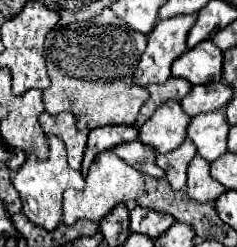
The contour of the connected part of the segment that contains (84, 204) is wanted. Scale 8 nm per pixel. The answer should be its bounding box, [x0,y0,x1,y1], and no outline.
[63,150,145,226]

